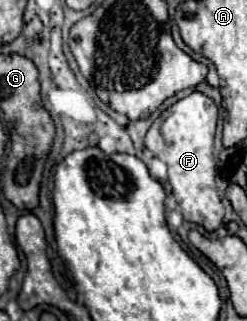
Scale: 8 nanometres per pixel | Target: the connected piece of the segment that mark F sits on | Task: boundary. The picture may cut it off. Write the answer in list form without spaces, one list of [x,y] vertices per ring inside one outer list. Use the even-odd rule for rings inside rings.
[[[194,91],[168,107],[160,117],[148,129],[144,145],[168,165],[168,181],[172,185],[172,195],[178,201],[178,211],[182,213],[184,221],[196,223],[206,231],[216,231],[224,219],[224,207],[216,191],[217,170],[212,155],[218,107],[210,97]]]

